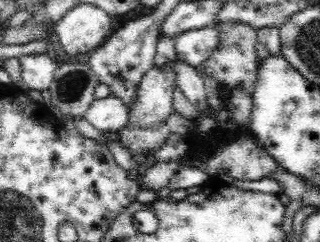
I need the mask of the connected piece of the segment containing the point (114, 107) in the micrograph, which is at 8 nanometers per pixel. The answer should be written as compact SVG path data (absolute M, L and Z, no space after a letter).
M118 96L94 99L89 109L83 114L94 128L102 134L115 136L127 124L128 107Z

